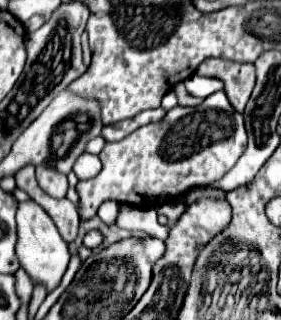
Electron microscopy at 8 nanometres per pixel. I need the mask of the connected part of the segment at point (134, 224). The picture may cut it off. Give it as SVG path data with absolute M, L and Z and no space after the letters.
M121 204L121 217L117 217L117 227L127 229L127 231L143 231L155 239L165 239L169 233L167 231L169 227L159 225L155 209L131 207L126 204Z

